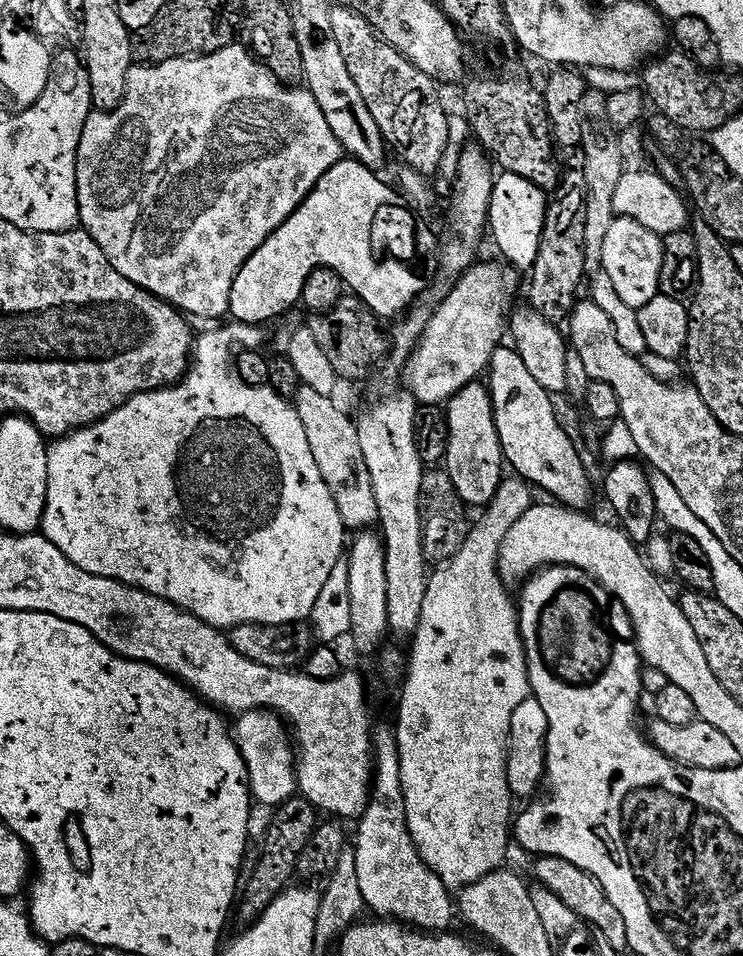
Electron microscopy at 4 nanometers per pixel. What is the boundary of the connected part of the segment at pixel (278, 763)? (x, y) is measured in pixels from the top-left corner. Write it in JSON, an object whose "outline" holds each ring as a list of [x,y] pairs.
{"outline":[[[251,708],[239,713],[235,717],[236,725],[231,725],[232,741],[238,746],[242,756],[242,762],[248,775],[248,790],[251,799],[257,805],[269,804],[275,806],[281,804],[283,800],[289,800],[297,791],[296,787],[296,766],[294,763],[294,744],[290,739],[289,729],[285,721],[277,716],[275,712],[266,708]]]}

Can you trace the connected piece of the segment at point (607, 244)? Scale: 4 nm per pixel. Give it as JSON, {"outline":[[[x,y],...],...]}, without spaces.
{"outline":[[[615,215],[602,242],[599,267],[609,275],[610,282],[622,302],[638,309],[659,293],[663,253],[663,241],[655,232],[647,230],[632,218]]]}

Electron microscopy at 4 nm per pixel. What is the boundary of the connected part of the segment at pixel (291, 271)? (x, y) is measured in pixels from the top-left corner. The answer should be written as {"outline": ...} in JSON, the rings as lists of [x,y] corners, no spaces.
{"outline":[[[341,158],[334,162],[334,166],[318,178],[304,201],[264,239],[246,262],[242,262],[230,286],[227,315],[241,324],[263,325],[264,320],[275,321],[299,301],[302,282],[306,282],[310,270],[329,268],[344,279],[351,295],[357,296],[377,317],[399,317],[417,299],[419,292],[427,290],[428,279],[437,275],[438,243],[435,234],[404,205],[405,197],[376,175],[361,160]]]}

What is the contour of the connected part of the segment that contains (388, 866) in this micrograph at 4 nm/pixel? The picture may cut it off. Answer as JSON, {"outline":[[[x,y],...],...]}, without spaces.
{"outline":[[[391,727],[375,729],[372,737],[374,753],[374,771],[368,794],[368,805],[360,813],[356,824],[356,844],[354,843],[354,870],[358,870],[358,890],[362,890],[362,898],[369,909],[373,908],[380,918],[391,918],[399,923],[421,929],[433,934],[445,931],[454,916],[454,896],[447,886],[422,862],[418,850],[408,833],[408,823],[404,813],[404,785],[402,779],[402,763],[400,764],[400,748],[396,745],[397,733]]]}

